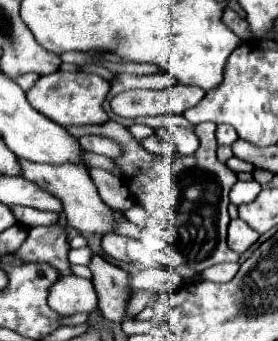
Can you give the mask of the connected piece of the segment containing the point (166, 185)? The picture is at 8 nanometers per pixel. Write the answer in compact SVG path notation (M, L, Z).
M106 121L102 125L72 125L66 131L80 139L82 135L108 135L122 145L122 157L116 159L122 169L122 179L126 181L132 197L154 215L162 227L170 235L170 259L172 265L188 265L198 273L206 267L224 261L238 261L238 255L230 251L226 245L226 227L230 223L228 217L228 191L238 181L236 173L228 169L224 163L216 159L216 125L200 123L194 127L196 137L200 139L200 147L194 155L152 155L142 149L142 145L116 121Z

